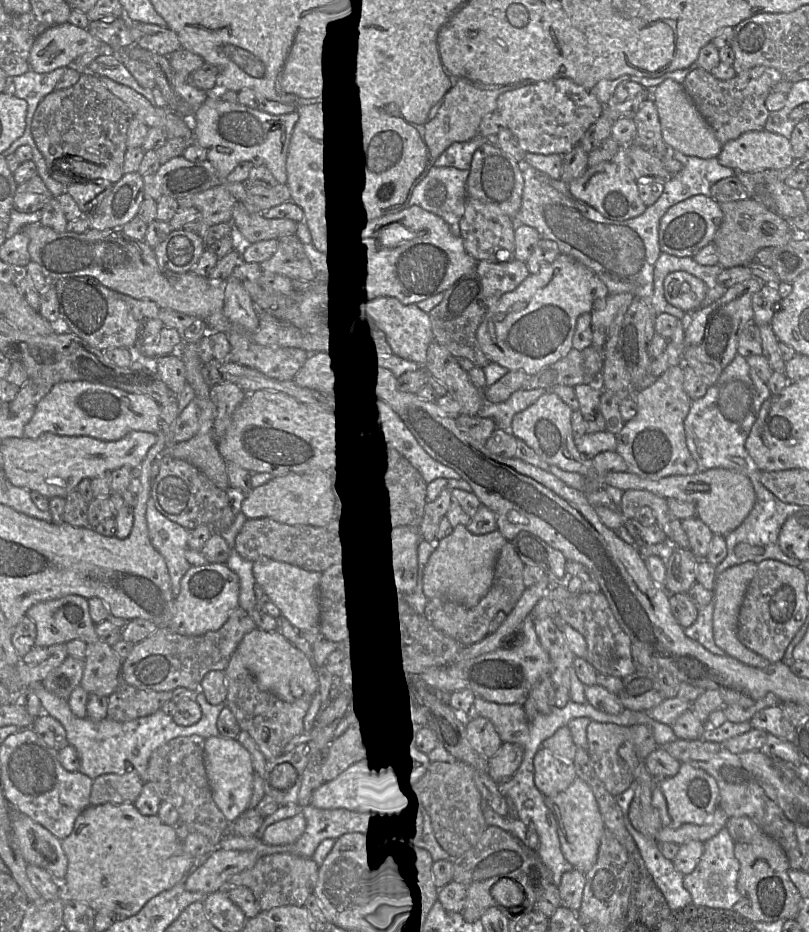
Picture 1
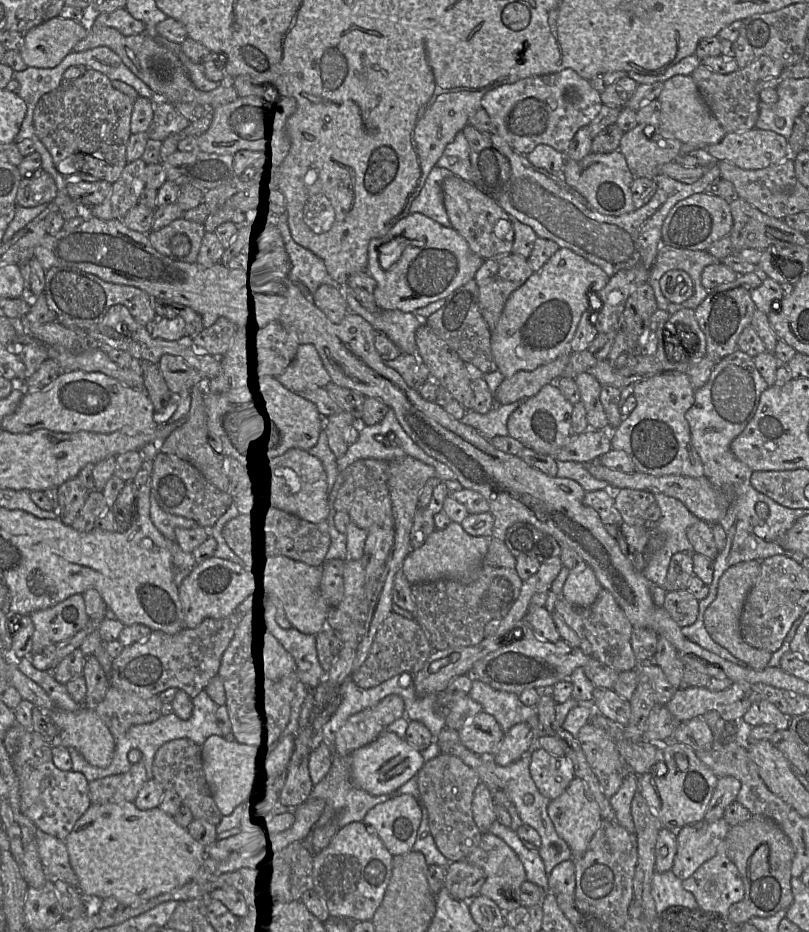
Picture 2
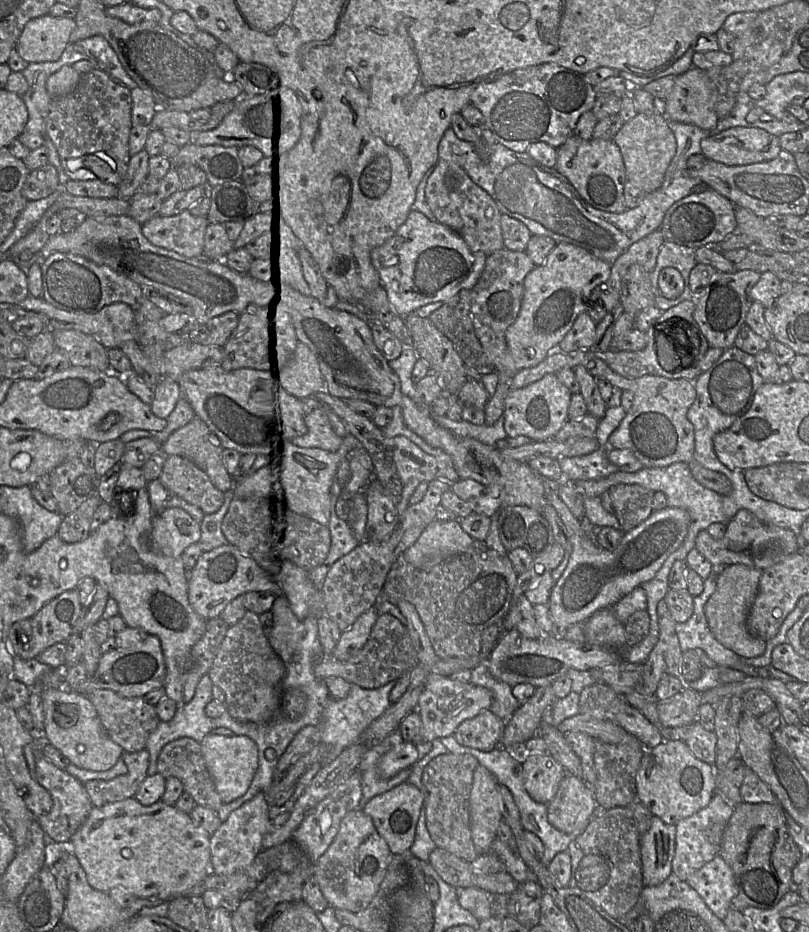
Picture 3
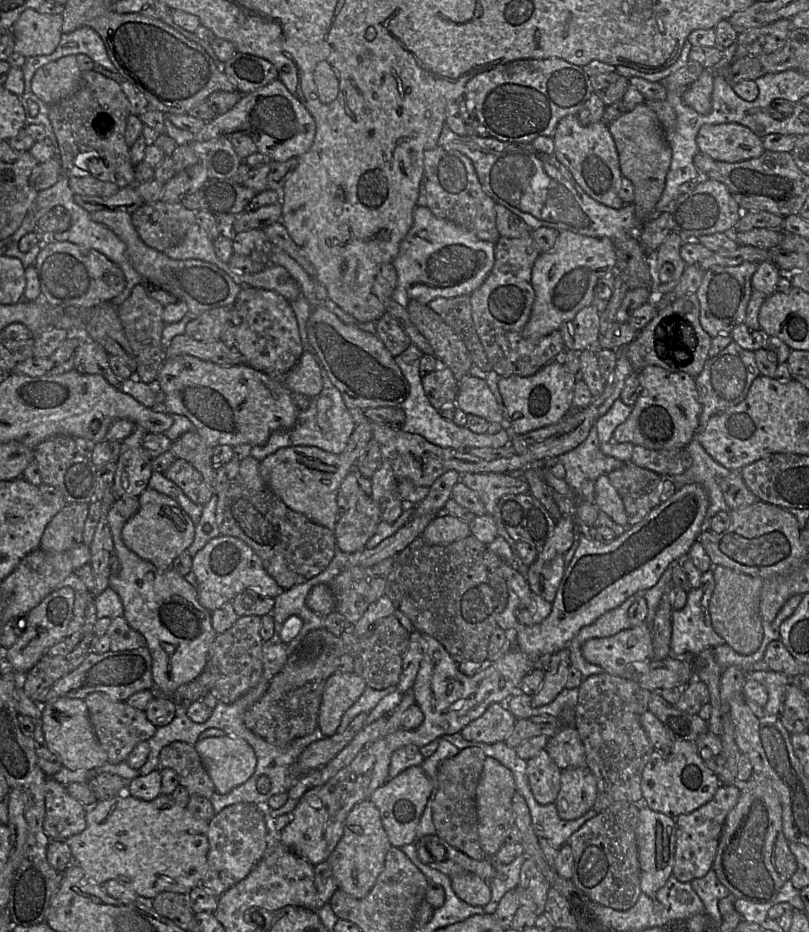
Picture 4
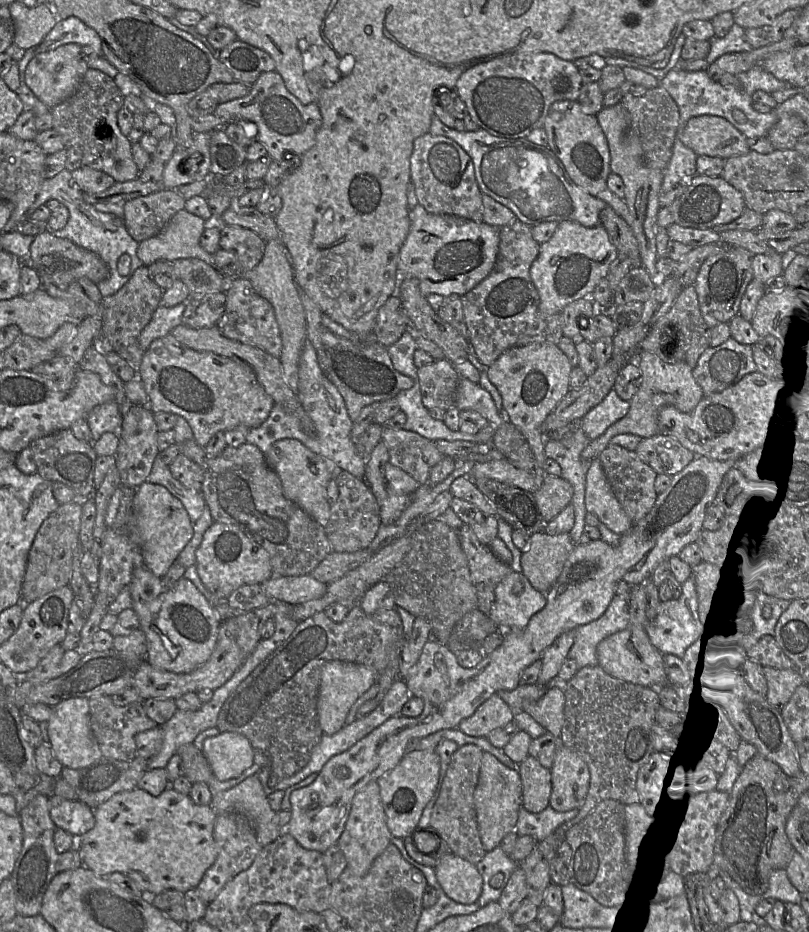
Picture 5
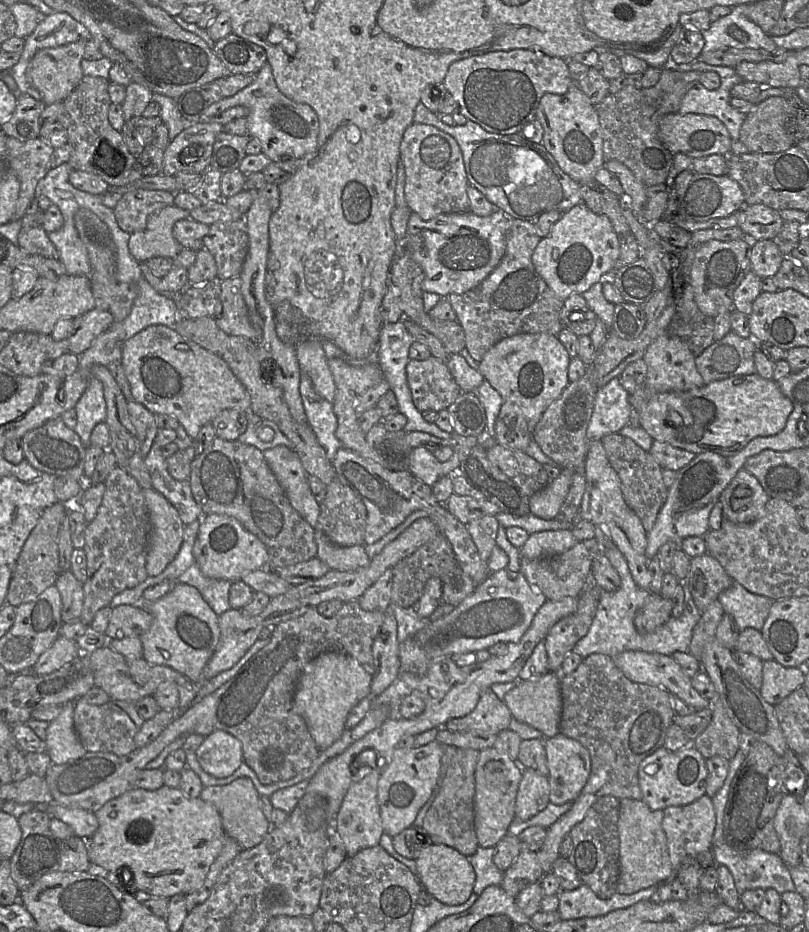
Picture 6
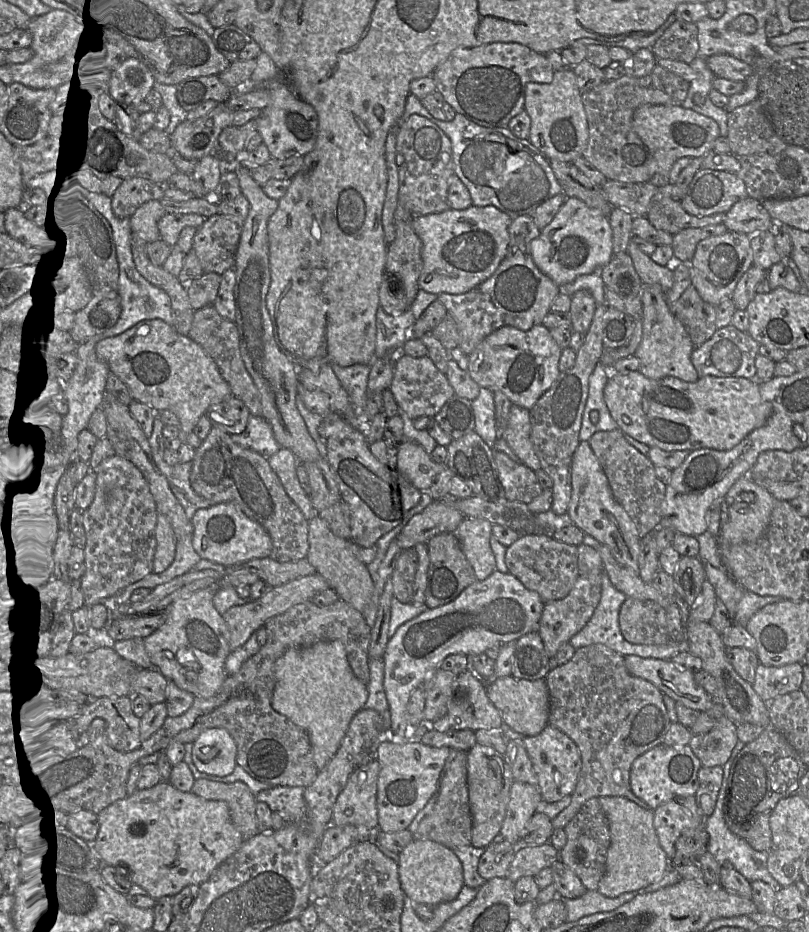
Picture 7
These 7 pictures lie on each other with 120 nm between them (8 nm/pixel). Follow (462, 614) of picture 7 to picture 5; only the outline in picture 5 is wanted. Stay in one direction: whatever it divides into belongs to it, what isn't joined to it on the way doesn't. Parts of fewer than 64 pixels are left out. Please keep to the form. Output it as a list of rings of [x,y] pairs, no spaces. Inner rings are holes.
[[[512,571],[495,587],[495,601],[488,617],[500,630],[523,629],[530,618],[542,610],[547,603],[546,594],[536,590],[521,572]]]

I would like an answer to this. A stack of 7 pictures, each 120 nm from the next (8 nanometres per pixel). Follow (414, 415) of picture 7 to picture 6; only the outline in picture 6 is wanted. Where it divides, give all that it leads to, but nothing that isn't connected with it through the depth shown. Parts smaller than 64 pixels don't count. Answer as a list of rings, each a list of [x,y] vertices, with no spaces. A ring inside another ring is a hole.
[[[433,356],[426,360],[410,358],[406,375],[413,403],[421,413],[447,410],[462,392],[446,361]]]

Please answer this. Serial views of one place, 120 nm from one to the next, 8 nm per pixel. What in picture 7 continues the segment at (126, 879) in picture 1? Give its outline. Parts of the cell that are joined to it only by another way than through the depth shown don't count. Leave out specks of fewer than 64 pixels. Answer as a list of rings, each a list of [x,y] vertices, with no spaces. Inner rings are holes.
[[[165,780],[115,801],[98,814],[98,820],[100,827],[93,845],[103,865],[127,868],[132,884],[145,889],[156,901],[165,896],[173,897],[186,886],[205,882],[245,840],[232,823],[225,801],[206,800],[192,792],[180,791]]]

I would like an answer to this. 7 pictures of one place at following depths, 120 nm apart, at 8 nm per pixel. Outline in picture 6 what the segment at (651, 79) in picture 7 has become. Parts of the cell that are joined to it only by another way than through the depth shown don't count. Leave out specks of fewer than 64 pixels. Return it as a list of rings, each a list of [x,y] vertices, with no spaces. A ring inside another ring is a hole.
[[[663,67],[654,86],[639,88],[627,85],[616,93],[609,93],[594,105],[599,119],[604,161],[621,162],[645,186],[664,184],[674,154],[659,138],[659,123],[664,116],[679,112],[684,95],[699,82],[701,74],[702,71],[677,71]]]

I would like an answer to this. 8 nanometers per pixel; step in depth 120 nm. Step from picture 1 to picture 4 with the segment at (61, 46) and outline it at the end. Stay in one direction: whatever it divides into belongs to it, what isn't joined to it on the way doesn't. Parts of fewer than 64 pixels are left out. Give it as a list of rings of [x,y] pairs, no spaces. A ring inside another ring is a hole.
[[[26,9],[13,24],[14,52],[28,58],[49,55],[62,36],[62,15]]]

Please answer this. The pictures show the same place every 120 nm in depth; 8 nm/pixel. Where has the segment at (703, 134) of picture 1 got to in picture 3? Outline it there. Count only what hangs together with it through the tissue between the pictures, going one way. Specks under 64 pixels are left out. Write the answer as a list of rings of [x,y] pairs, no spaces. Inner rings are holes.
[[[692,66],[688,71],[679,75],[665,102],[664,115],[670,121],[692,124],[711,131],[715,129],[719,120],[713,103],[711,83],[703,69]]]

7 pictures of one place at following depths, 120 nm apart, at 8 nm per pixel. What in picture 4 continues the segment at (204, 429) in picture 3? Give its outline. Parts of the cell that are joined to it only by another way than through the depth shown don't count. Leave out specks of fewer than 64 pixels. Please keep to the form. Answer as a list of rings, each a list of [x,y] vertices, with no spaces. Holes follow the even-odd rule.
[[[195,429],[185,432],[173,441],[170,451],[176,459],[181,458],[192,464],[213,487],[216,469],[212,462],[213,448],[208,446]]]

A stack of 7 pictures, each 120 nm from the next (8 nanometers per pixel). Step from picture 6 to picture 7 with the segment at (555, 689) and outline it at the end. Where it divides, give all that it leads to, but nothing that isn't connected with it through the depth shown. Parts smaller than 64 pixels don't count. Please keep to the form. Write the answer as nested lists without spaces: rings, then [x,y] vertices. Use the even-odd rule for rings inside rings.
[[[512,676],[493,678],[485,684],[488,698],[498,709],[503,719],[513,731],[523,736],[536,736],[548,724],[549,694],[545,679],[529,681]]]

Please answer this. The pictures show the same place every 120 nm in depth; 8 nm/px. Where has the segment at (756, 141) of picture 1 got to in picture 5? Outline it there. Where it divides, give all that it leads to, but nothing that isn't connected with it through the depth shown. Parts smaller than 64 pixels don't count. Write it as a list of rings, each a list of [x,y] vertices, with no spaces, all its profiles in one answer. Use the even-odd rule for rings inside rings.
[[[719,116],[692,117],[681,131],[678,125],[677,138],[697,156],[706,155],[726,160],[751,151],[748,138]]]

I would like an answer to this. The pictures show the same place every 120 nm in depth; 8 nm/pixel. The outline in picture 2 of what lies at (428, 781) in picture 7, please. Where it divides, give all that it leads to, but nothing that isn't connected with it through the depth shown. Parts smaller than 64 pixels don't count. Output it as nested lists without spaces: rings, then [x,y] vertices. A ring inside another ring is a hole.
[[[402,794],[375,805],[363,822],[382,840],[391,855],[412,851],[422,811],[416,798]]]

